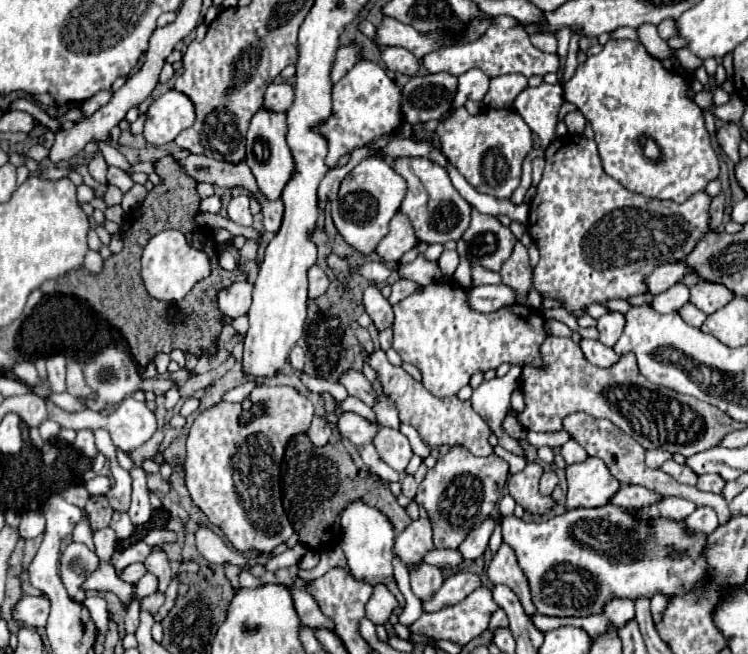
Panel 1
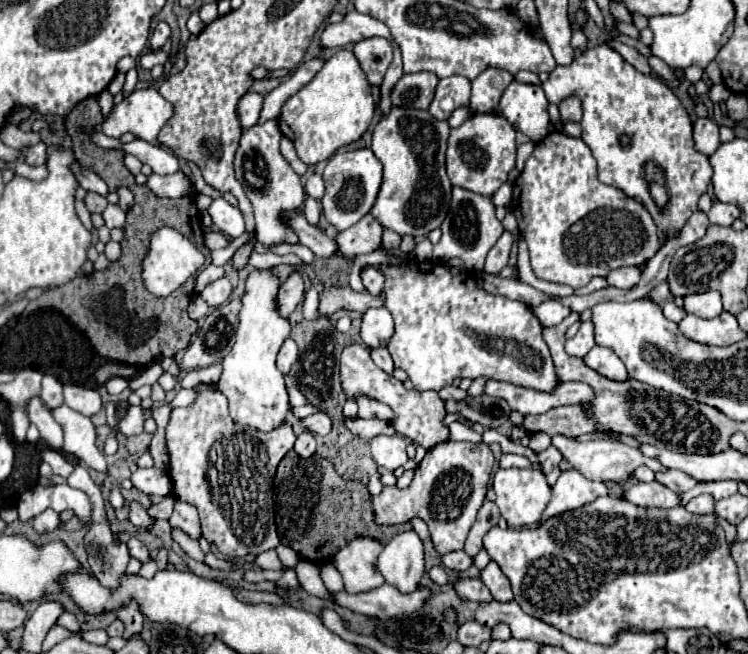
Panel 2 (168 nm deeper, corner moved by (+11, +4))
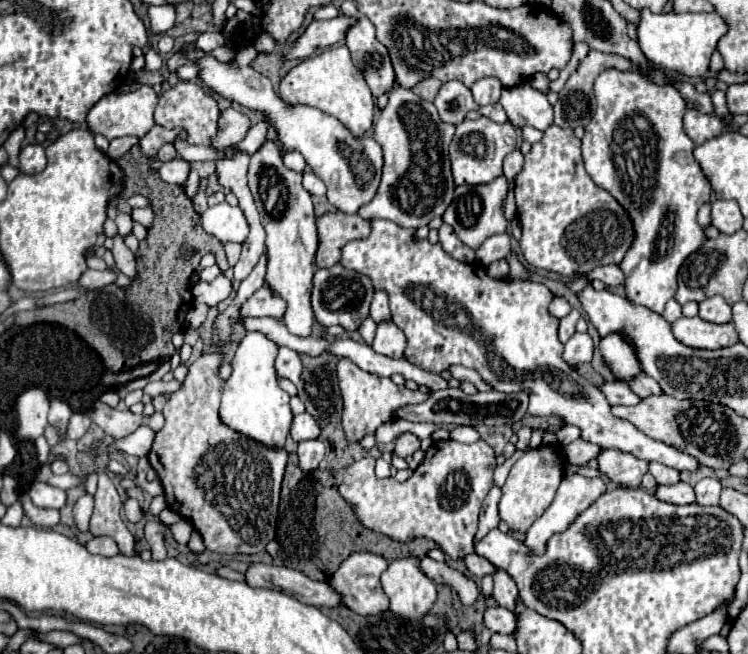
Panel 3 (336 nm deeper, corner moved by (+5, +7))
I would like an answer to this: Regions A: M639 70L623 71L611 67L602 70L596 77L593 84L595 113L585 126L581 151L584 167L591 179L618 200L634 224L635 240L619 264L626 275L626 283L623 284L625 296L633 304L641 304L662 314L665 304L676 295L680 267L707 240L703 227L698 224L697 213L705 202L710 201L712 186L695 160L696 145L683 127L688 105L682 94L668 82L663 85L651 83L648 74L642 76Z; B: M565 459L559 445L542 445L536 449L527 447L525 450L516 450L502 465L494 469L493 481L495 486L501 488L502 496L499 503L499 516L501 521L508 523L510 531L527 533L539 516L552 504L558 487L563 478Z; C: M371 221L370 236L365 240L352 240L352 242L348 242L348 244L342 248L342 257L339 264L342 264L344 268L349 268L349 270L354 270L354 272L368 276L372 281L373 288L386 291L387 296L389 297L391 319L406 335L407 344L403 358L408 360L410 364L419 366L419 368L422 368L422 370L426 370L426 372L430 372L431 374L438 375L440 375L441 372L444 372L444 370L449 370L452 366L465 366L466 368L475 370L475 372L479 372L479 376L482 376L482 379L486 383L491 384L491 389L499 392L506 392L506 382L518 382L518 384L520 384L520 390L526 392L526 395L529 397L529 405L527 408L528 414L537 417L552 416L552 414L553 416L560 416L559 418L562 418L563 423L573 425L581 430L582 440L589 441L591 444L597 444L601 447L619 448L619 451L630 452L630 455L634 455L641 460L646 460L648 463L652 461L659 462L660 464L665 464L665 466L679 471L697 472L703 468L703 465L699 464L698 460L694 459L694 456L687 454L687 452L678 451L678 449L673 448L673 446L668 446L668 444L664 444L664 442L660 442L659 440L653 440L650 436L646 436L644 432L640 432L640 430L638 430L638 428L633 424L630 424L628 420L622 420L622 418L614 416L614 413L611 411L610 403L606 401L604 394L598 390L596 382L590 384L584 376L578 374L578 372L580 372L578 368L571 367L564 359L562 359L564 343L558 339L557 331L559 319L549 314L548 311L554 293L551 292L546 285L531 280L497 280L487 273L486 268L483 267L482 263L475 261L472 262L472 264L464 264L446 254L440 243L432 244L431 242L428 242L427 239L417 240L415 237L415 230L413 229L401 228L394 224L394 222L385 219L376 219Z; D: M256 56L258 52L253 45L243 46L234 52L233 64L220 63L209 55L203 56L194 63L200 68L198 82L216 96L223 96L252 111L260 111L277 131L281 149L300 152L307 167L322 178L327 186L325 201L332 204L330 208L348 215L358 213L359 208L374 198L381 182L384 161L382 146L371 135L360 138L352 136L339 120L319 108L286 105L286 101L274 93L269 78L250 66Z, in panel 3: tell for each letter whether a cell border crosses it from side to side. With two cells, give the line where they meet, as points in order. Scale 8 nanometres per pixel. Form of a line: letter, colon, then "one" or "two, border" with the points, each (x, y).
A: one
B: two, border (532, 450), (528, 450), (509, 469), (507, 478), (501, 488)
C: one
D: one

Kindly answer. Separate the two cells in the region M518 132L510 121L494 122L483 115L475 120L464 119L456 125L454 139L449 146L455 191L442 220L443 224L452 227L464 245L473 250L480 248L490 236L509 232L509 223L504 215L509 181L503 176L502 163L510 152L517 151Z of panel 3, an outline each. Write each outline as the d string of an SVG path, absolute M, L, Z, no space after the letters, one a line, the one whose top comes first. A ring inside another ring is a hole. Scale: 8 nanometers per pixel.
M483 115L475 120L464 119L456 125L454 139L449 146L451 172L455 185L490 184L503 176L502 163L510 152L517 151L518 129L506 121L494 122Z
M499 176L490 184L455 185L454 197L442 215L443 224L449 224L464 245L477 250L484 241L494 234L509 232L509 223L504 215L504 200L508 193L509 181Z

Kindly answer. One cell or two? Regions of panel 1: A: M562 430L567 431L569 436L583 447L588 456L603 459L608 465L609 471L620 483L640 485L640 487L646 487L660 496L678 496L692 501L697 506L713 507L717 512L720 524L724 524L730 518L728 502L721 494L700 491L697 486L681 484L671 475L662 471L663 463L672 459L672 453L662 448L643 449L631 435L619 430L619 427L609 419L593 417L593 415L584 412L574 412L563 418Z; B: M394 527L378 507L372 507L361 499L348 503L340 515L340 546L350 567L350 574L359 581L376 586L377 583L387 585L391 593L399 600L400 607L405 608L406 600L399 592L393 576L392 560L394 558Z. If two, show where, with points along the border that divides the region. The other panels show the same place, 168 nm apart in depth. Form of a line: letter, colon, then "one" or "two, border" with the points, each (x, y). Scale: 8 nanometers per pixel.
A: two, border (646, 450), (645, 462), (650, 467), (661, 468)
B: one

